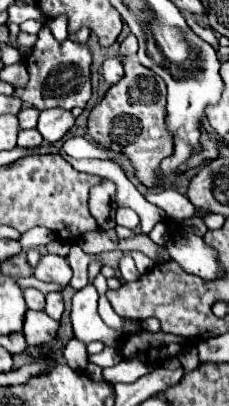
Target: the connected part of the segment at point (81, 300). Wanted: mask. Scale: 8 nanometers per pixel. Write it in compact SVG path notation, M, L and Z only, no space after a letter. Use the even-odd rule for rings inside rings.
M94 285L84 287L82 291L78 291L72 299L72 327L74 327L74 335L76 339L84 341L84 343L92 343L92 341L100 341L106 347L114 347L118 349L118 341L122 341L124 333L110 329L98 313L98 291Z

